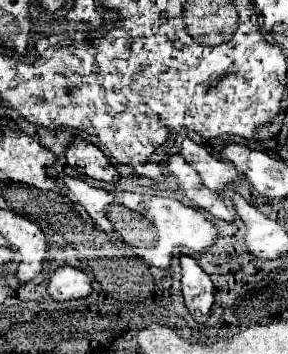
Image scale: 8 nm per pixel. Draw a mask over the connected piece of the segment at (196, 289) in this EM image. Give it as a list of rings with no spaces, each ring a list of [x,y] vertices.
[[[183,255],[181,257],[181,269],[183,269],[183,297],[189,313],[197,323],[205,323],[213,311],[215,303],[215,287],[209,279],[209,275],[197,265],[193,257]]]

